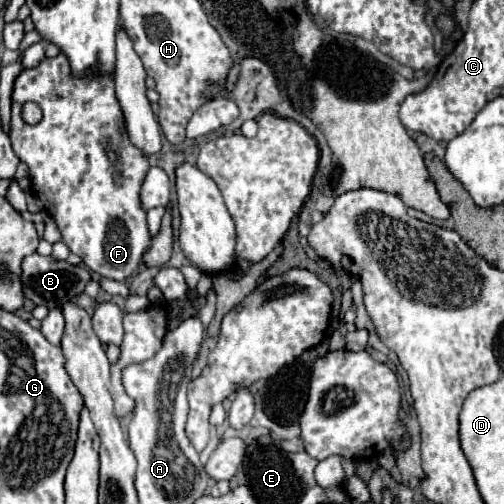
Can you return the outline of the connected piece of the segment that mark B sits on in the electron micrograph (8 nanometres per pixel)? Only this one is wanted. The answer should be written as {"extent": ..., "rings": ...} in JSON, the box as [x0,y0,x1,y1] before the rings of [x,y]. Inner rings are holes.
{"extent":[20,253,90,309],"rings":[[[32,253],[22,261],[20,281],[22,281],[24,297],[30,299],[34,305],[46,305],[48,309],[60,307],[66,301],[74,301],[76,295],[84,291],[88,279],[90,279],[90,271],[84,265],[70,265],[66,261],[42,257],[38,253]]]}

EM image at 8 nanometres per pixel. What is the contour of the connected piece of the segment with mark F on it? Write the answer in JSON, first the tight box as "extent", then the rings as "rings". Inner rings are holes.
{"extent":[10,53,150,281],"rings":[[[64,53],[52,59],[46,57],[36,67],[24,69],[16,77],[12,91],[10,141],[20,161],[30,167],[32,191],[56,221],[62,241],[70,247],[70,251],[80,255],[82,261],[102,277],[124,281],[136,273],[144,251],[150,247],[146,211],[142,209],[140,201],[140,189],[150,165],[148,157],[136,145],[132,145],[126,133],[124,113],[114,93],[114,77],[108,73],[78,77],[72,73]],[[26,101],[34,101],[42,107],[42,121],[38,125],[28,125],[20,117],[20,107]]]}

